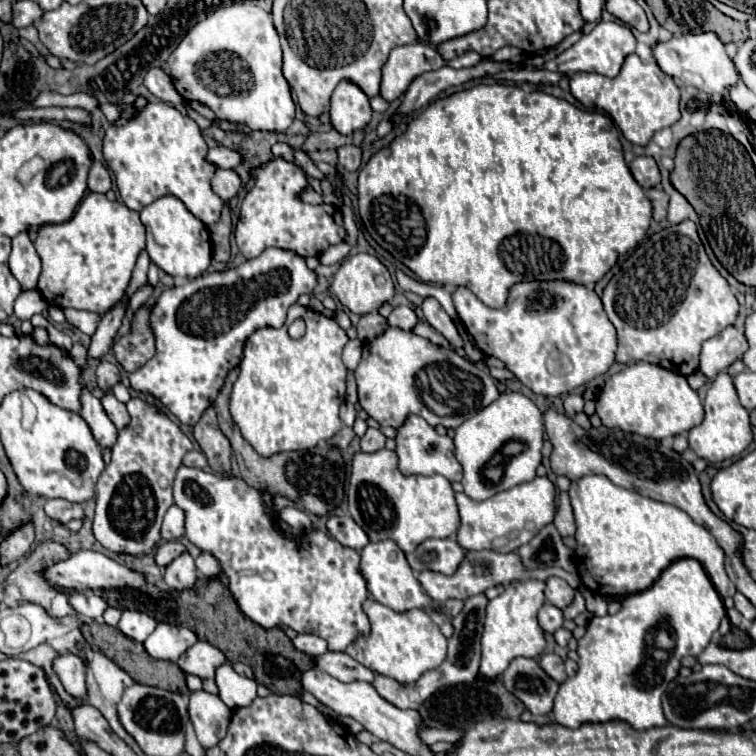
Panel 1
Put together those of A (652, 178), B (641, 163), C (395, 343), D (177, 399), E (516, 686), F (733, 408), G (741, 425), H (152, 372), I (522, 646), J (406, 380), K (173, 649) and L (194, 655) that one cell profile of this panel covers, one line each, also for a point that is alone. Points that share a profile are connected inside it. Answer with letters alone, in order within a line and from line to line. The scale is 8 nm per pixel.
A B
C J
D H
E
F G
I
K
L

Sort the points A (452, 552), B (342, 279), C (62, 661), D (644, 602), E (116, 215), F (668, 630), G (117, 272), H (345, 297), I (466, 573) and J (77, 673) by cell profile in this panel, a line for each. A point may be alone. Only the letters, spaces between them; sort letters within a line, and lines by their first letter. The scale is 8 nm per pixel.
A
B H
C J
D F
E G
I

